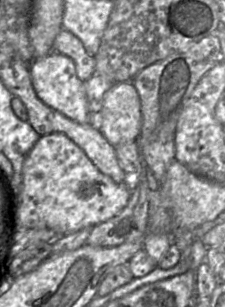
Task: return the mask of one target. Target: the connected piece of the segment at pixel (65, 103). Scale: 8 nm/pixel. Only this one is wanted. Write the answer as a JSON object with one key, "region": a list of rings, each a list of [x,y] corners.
{"region":[[[51,51],[44,57],[33,59],[29,69],[33,88],[43,103],[76,122],[93,122],[93,115],[88,109],[84,81],[78,77],[72,59],[59,52]]]}

